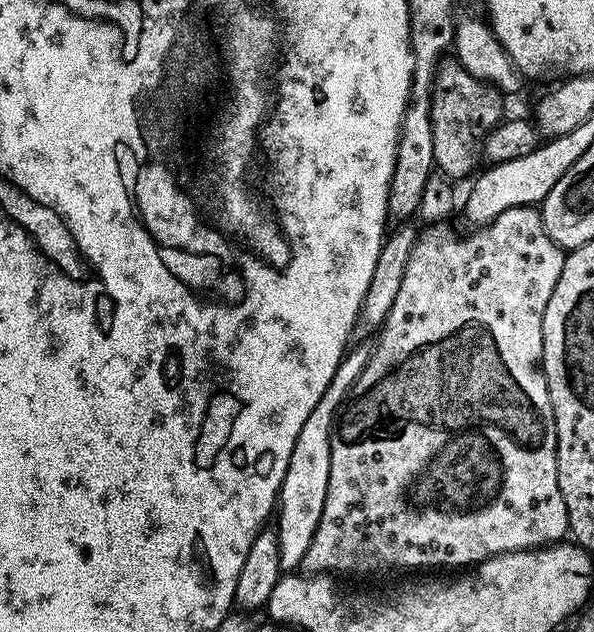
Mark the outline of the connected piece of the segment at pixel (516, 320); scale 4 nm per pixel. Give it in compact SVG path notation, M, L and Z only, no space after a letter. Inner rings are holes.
M516 206L516 207L514 207L514 208L507 208L507 209L506 209L506 210L505 210L505 211L504 211L504 212L502 212L502 213L501 213L501 214L497 214L497 215L496 215L496 216L495 216L495 219L494 219L494 220L491 220L491 221L489 221L489 222L488 222L488 224L484 224L484 225L482 225L482 226L479 226L479 227L476 227L476 228L475 228L475 229L474 229L474 230L471 230L471 233L469 233L469 234L468 234L468 236L455 236L455 232L454 232L454 230L453 230L453 229L451 229L451 228L450 228L450 226L449 226L449 225L450 225L450 223L447 223L447 222L435 222L435 223L432 223L432 224L431 224L431 225L430 225L430 226L427 226L427 227L424 227L424 228L427 228L427 229L425 229L425 230L424 230L424 232L423 232L423 229L422 229L422 231L420 231L420 232L419 232L419 233L418 233L418 235L416 235L416 238L415 238L415 245L414 245L414 246L413 246L413 250L412 250L412 251L411 251L411 253L410 253L410 254L409 254L409 266L405 266L405 279L404 279L404 280L402 280L402 281L401 281L401 291L399 291L399 292L398 292L398 294L397 294L397 298L396 298L396 299L395 299L395 300L394 300L394 302L393 302L393 310L389 310L389 314L388 314L388 315L387 315L387 320L386 320L386 321L385 321L385 322L384 322L384 323L383 323L383 327L382 327L382 328L380 328L380 329L379 329L379 331L378 331L378 333L377 333L377 341L378 341L378 340L379 340L379 345L378 345L378 344L377 344L377 343L376 343L376 344L375 344L375 345L374 345L374 348L373 348L373 351L372 351L372 354L371 354L371 357L370 357L370 358L369 358L369 362L368 362L368 363L367 363L367 367L368 367L368 369L371 369L371 370L374 370L374 368L391 368L391 369L389 369L389 370L388 370L388 372L387 372L387 373L385 373L385 374L384 374L384 376L383 376L383 377L381 377L381 378L380 378L380 380L374 380L374 378L373 378L373 377L371 377L371 375L372 375L372 373L371 373L371 372L370 372L370 371L366 371L366 372L363 372L363 373L362 373L362 374L361 374L361 375L359 375L359 381L357 381L357 382L356 382L356 384L355 384L355 386L354 386L354 389L353 389L353 391L352 391L352 392L351 392L351 393L350 393L350 395L348 395L348 397L347 397L347 399L346 399L346 400L344 400L344 402L343 402L343 406L342 406L342 408L340 408L340 409L339 409L339 411L338 411L338 413L337 413L337 419L336 419L336 421L335 421L335 423L334 423L334 425L333 425L333 431L332 431L332 434L331 434L331 469L330 469L330 470L329 470L329 490L325 490L325 510L321 510L321 522L317 522L317 530L316 530L316 531L315 531L315 533L314 533L314 534L313 534L313 542L312 542L312 543L311 543L311 545L310 545L310 546L309 546L309 550L305 550L305 558L304 558L304 559L303 559L303 563L302 563L302 565L301 565L301 568L302 568L302 571L303 571L303 572L304 572L304 573L307 573L307 574L323 574L323 573L327 573L327 574L336 574L336 573L335 573L335 572L340 572L340 574L341 574L341 575L343 575L343 576L371 576L371 575L373 575L373 574L374 574L374 572L375 572L375 571L377 571L377 570L378 570L378 568L459 568L459 569L455 569L455 570L463 570L463 569L466 569L466 568L467 568L467 567L468 567L468 566L474 566L474 565L476 565L476 564L481 564L481 563L483 563L483 561L485 561L485 560L488 560L488 559L489 559L489 558L493 558L493 557L494 557L494 556L499 556L499 555L500 555L500 554L502 554L502 552L526 552L526 551L528 551L528 550L530 550L530 549L533 549L533 548L541 548L541 547L544 547L544 546L546 546L546 545L548 545L548 544L553 544L553 543L556 543L556 542L559 542L559 541L562 541L562 540L563 540L563 539L564 539L564 537L566 537L566 536L567 536L567 535L568 535L568 532L569 532L569 529L568 529L568 527L567 527L567 511L566 511L566 510L565 510L565 498L561 498L561 490L560 490L560 489L559 489L559 483L558 483L558 482L557 482L557 430L556 430L556 429L555 429L555 419L554 419L554 418L553 418L553 406L552 406L552 405L551 405L551 399L550 399L550 398L549 398L549 390L548 390L548 389L547 389L547 379L546 379L546 378L545 378L545 374L544 374L544 373L543 373L543 366L542 366L542 362L543 362L543 315L544 315L544 314L545 314L545 306L549 306L549 298L553 298L553 286L557 286L557 278L561 278L561 270L562 270L562 269L563 269L563 262L564 262L564 259L565 259L565 252L564 252L564 249L562 249L562 248L560 248L560 247L559 247L559 245L557 245L557 244L555 244L555 243L554 243L554 242L553 242L553 238L549 238L549 234L548 234L548 233L547 233L547 231L546 231L546 230L545 230L545 226L544 226L544 225L543 225L543 214L542 214L542 211L540 211L540 209L539 209L539 208L538 208L538 207L535 207L535 206ZM403 490L413 490L413 510L411 510L411 508L409 508L409 506L407 506L407 504L405 504L405 500L403 500ZM449 506L483 506L483 508L481 508L481 512L475 512L475 514L467 514L467 516L451 516L451 518L449 518L449 516L443 516L443 514L441 514L441 512L447 512L447 508L449 508Z

